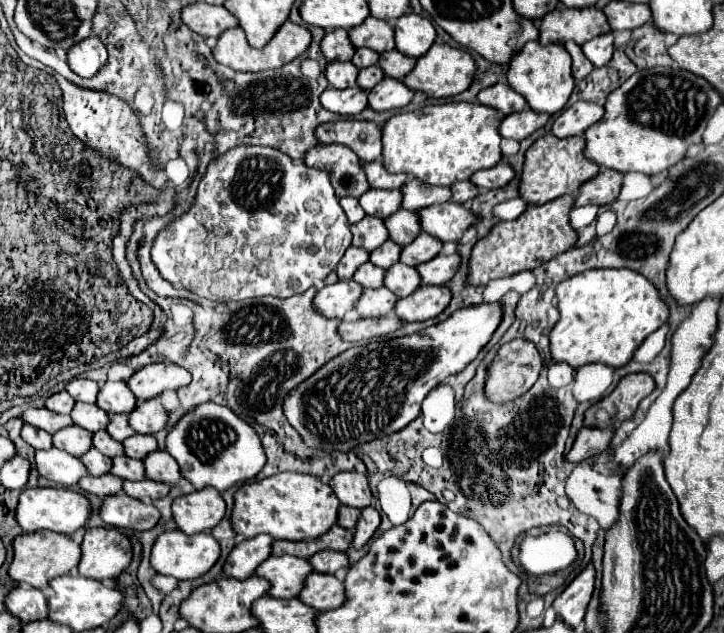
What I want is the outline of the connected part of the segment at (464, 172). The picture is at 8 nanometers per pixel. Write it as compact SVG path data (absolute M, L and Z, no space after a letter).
M461 101L425 105L417 111L397 113L383 127L383 139L381 139L383 141L383 167L389 173L413 175L429 185L449 187L455 181L467 181L475 171L495 167L495 163L501 161L499 123L501 119L497 117L495 109L481 103L461 103Z

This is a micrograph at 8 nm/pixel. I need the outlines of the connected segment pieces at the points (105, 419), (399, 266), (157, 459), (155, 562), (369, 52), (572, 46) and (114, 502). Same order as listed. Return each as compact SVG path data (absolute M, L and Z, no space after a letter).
M75 403L73 411L71 411L71 419L75 425L95 433L99 429L105 429L109 423L109 415L99 409L97 405L89 405L89 403Z
M395 263L385 271L383 283L397 297L407 297L421 285L421 279L419 279L419 275L417 275L417 271L413 267L403 265L403 263Z
M159 449L151 451L143 459L143 465L145 465L145 477L147 479L161 481L161 483L167 483L167 485L177 483L181 479L179 465L167 451L159 451Z
M165 531L157 537L151 549L151 567L161 575L171 575L175 579L197 579L207 573L213 563L219 559L219 543L213 539L211 533L195 533L185 535L183 531Z
M363 47L363 49L357 49L357 51L355 51L351 63L353 63L357 69L363 69L363 67L371 67L371 65L375 65L377 59L379 59L379 53L377 53L377 51L373 51L373 49L365 49L365 47Z
M569 41L569 43L565 43L565 49L571 53L571 57L573 57L573 77L575 79L585 79L591 71L593 71L593 63L583 55L583 51L581 51L581 47L577 45L577 43L573 43L573 41Z
M125 493L103 497L99 517L105 525L131 531L147 531L157 525L159 511L151 503L141 503Z

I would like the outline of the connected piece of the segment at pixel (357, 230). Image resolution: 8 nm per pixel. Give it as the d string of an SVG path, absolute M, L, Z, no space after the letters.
M365 215L359 223L351 225L351 233L353 233L353 245L363 247L365 251L373 251L389 239L389 233L383 221L369 215Z

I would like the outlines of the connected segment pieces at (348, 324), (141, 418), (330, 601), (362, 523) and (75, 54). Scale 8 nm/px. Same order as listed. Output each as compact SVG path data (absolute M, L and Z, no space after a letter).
M391 313L385 317L371 317L371 319L359 319L359 321L341 321L337 327L337 333L343 341L361 341L361 339L373 339L393 333L401 321Z
M157 399L143 401L129 413L129 425L137 433L153 435L159 429L163 429L165 423L167 423L167 411L163 409L163 405Z
M313 573L307 577L309 579L305 579L305 585L299 593L301 603L313 607L317 613L325 613L329 609L339 607L345 601L341 581L335 579L333 575Z
M369 505L369 507L361 509L361 517L359 517L357 525L355 525L353 547L355 547L355 549L361 549L361 547L373 537L373 533L375 533L377 527L379 527L379 523L381 523L381 517L379 517L379 511L377 511L375 507Z
M97 35L81 39L67 51L69 67L81 77L95 75L105 65L105 59L107 59L107 49Z

